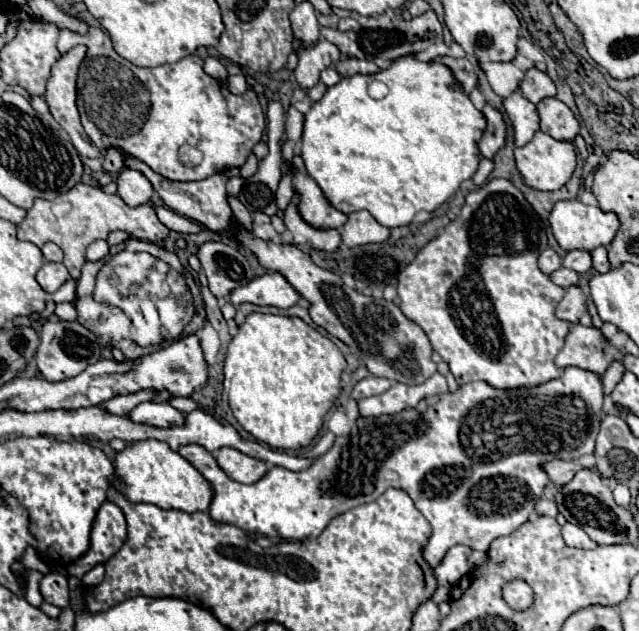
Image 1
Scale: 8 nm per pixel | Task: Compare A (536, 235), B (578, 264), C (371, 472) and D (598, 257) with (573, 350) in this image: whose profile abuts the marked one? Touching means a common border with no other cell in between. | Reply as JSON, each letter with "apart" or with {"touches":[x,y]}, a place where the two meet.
{"A":{"touches":[560,349]},"B":"apart","C":{"touches":[584,370]},"D":"apart"}

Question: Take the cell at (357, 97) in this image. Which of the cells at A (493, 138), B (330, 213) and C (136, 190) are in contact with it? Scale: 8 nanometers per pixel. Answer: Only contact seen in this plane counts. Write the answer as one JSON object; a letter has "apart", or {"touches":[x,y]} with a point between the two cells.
{"A":{"touches":[481,134]},"B":{"touches":[323,192]},"C":"apart"}

